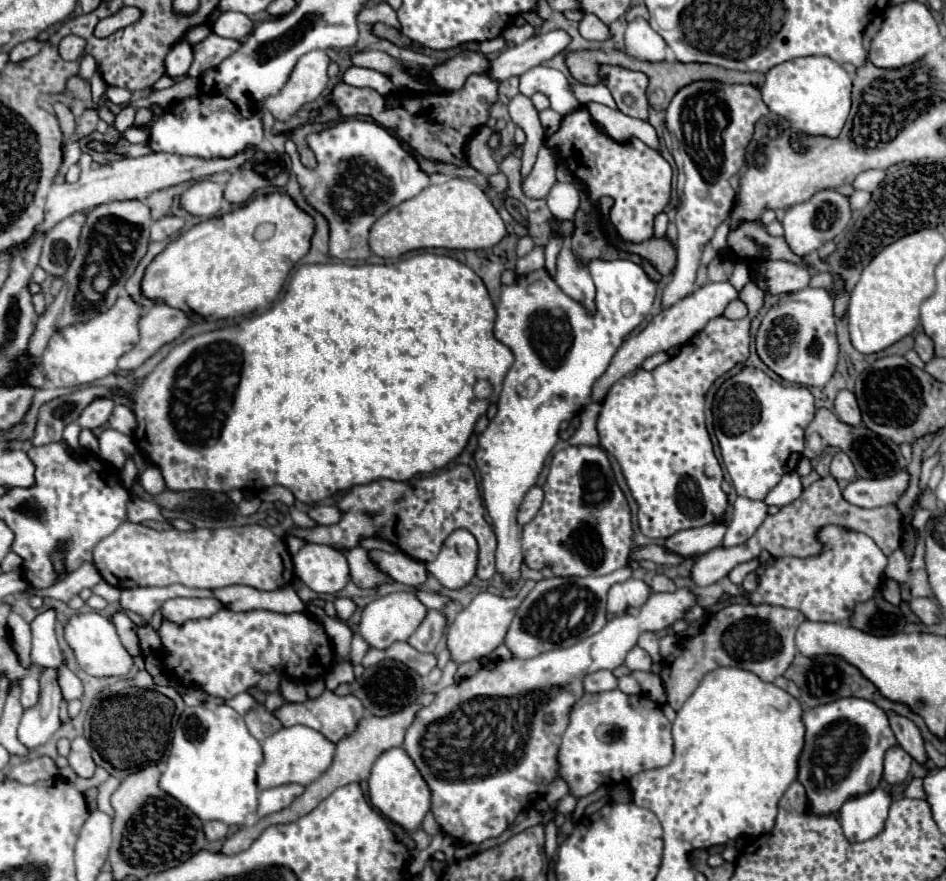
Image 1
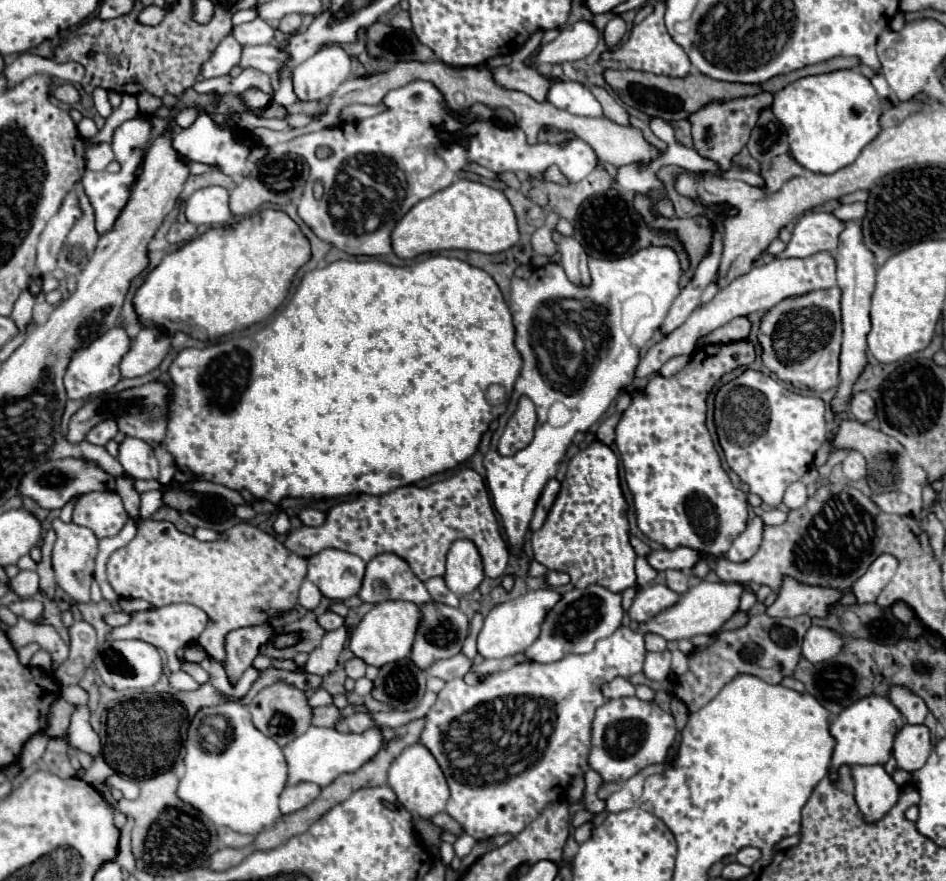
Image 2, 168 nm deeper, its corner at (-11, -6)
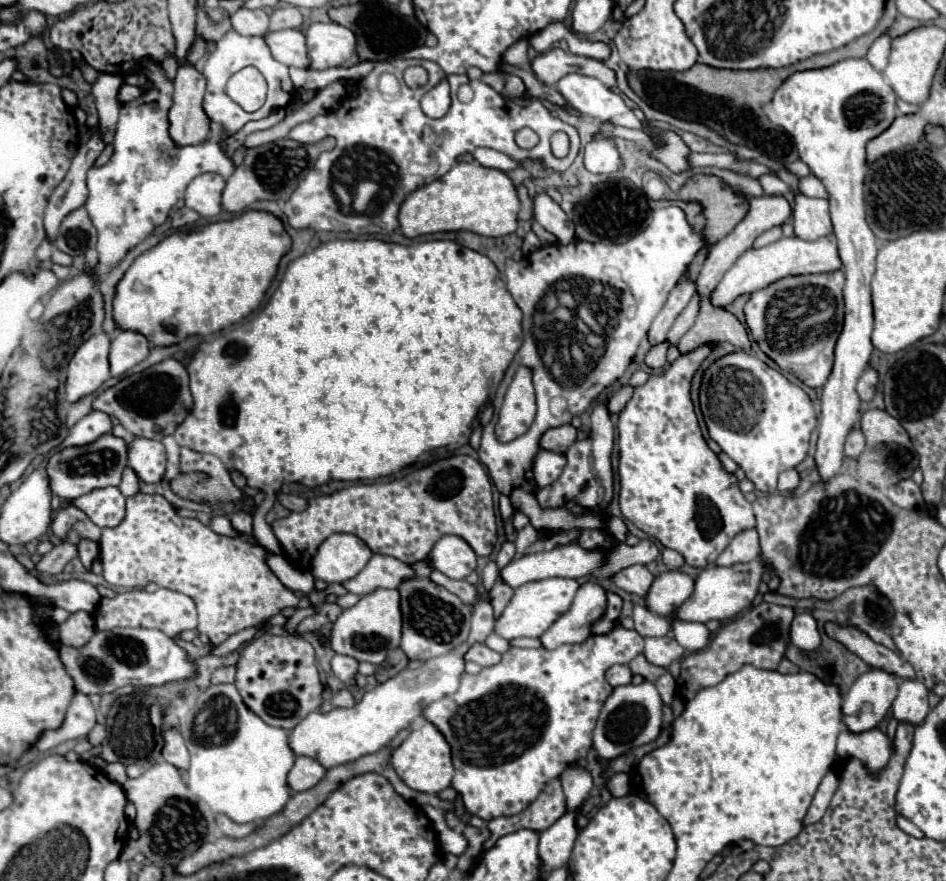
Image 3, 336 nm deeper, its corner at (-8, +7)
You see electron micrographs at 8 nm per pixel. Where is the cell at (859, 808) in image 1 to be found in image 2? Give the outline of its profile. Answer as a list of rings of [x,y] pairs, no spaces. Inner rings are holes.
[[[855,765],[855,801],[867,821],[883,817],[899,799],[899,785],[883,765]]]

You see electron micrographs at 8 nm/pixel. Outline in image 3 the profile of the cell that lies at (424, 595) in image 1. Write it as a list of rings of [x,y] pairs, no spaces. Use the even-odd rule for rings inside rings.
[[[374,554],[358,576],[344,582],[344,588],[352,594],[364,596],[376,588],[398,588],[404,580],[410,580],[410,578],[416,578],[416,572],[412,566],[392,556]]]

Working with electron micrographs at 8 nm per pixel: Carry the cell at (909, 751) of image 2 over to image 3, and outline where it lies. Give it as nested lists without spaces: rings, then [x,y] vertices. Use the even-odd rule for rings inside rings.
[[[902,680],[898,696],[892,704],[892,716],[898,722],[916,726],[924,722],[924,716],[928,716],[928,712],[928,688],[918,680]]]

